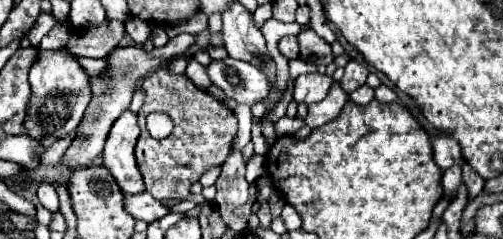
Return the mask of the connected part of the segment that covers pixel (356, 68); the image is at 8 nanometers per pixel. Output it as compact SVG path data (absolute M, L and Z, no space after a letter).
M351 59L351 61L347 63L347 67L345 67L345 75L343 75L343 79L341 79L341 87L343 87L347 93L353 93L357 87L361 87L361 85L365 83L367 75L369 75L369 71L367 71L361 63L357 63L355 59Z

